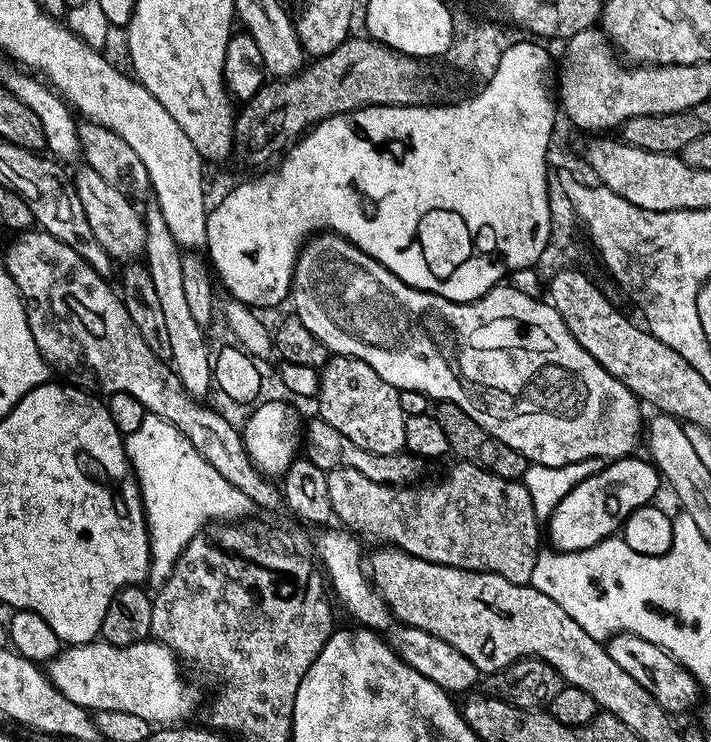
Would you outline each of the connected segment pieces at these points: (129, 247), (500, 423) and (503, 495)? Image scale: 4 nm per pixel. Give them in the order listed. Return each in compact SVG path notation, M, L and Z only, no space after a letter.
M80 166L77 170L74 187L78 202L82 202L82 210L86 210L86 222L90 222L94 238L98 238L98 246L102 246L102 250L106 250L116 262L132 262L143 257L146 230L141 209L136 209L129 197L114 190L110 182L103 180L99 174L94 174L94 170L87 166Z
M322 232L312 237L307 244L304 245L300 250L300 257L296 260L296 265L294 266L294 274L292 275L292 290L290 293L290 305L292 304L291 311L296 315L297 318L302 322L302 326L306 326L306 330L310 330L310 334L314 334L314 338L318 338L318 342L322 342L326 347L328 347L329 353L338 355L338 356L353 356L358 358L362 362L366 362L366 366L370 366L374 371L376 371L379 376L386 378L386 382L390 382L390 386L399 388L401 392L406 390L414 390L415 392L422 392L425 396L428 397L429 401L439 402L441 400L449 400L454 402L458 406L462 406L462 410L466 410L466 414L470 414L470 418L474 418L474 422L478 422L478 426L482 426L490 434L494 434L494 438L498 438L502 442L506 442L506 446L514 446L514 450L518 450L526 459L532 464L541 464L542 466L550 467L565 467L568 464L578 463L583 465L586 460L600 460L599 462L611 462L614 460L620 460L624 456L633 455L637 451L636 447L641 447L642 444L642 420L640 424L640 408L642 408L641 401L637 399L635 393L630 389L627 389L626 386L614 378L606 370L602 368L574 340L574 335L570 334L570 330L566 328L565 322L562 320L561 314L558 314L558 310L555 309L555 306L552 305L547 299L537 298L531 296L530 294L522 294L522 290L512 287L511 283L501 282L496 285L496 287L491 288L485 296L481 296L478 300L473 300L466 304L460 304L456 300L447 300L442 298L438 294L433 292L423 292L418 290L414 286L410 286L406 282L402 282L402 278L398 278L390 270L386 270L386 266L382 266L382 262L378 262L374 258L370 258L370 254L366 254L363 250L359 248L357 244L351 244L346 238L336 235L334 232Z
M463 462L453 465L445 480L419 486L379 484L370 482L370 478L358 474L358 470L331 469L328 485L332 515L345 529L361 537L373 536L381 545L399 548L431 564L454 566L467 572L493 572L515 584L531 584L536 559L542 551L542 524L535 514L530 491L521 481L498 478L498 474L485 468Z

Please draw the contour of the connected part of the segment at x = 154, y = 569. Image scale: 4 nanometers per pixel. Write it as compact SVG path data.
M148 414L145 415L142 426L138 430L127 433L124 449L128 455L128 463L140 486L140 501L144 504L144 516L148 520L148 537L150 538L150 554L152 561L148 567L149 589L161 588L170 578L182 550L199 532L205 531L206 526L213 522L236 522L239 516L244 516L248 511L253 511L253 504L242 490L238 490L190 446L190 442L170 422Z

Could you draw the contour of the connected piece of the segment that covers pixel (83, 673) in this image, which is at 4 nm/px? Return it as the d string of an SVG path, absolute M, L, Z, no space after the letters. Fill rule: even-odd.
M149 638L130 646L114 646L103 642L73 644L53 657L47 665L46 673L53 686L62 690L70 702L93 713L122 710L126 714L138 714L138 718L147 720L152 726L172 726L187 721L184 719L196 708L196 692L184 681L180 668L182 664L175 652L171 652L165 644Z

